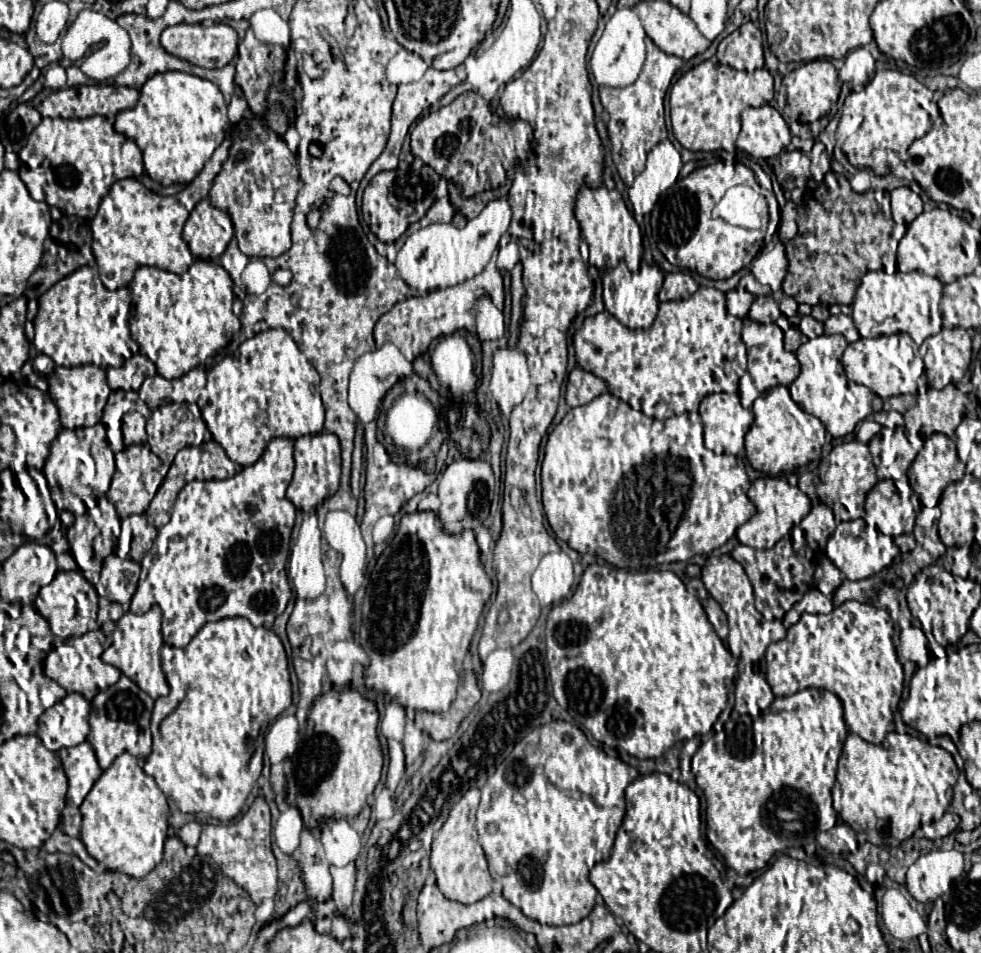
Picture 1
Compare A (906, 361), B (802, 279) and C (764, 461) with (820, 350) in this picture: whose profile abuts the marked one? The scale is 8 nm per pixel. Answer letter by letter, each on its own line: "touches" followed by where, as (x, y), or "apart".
A: touches (854, 382)
B: apart
C: touches (807, 412)

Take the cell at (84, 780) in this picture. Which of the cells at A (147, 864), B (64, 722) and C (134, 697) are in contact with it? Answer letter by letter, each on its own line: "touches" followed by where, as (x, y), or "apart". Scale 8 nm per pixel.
A: touches (90, 789)
B: touches (71, 746)
C: touches (95, 754)

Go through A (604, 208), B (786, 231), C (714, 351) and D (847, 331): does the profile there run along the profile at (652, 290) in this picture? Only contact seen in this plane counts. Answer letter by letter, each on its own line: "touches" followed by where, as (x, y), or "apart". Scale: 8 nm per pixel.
A: touches (626, 266)
B: apart
C: touches (630, 327)
D: apart

